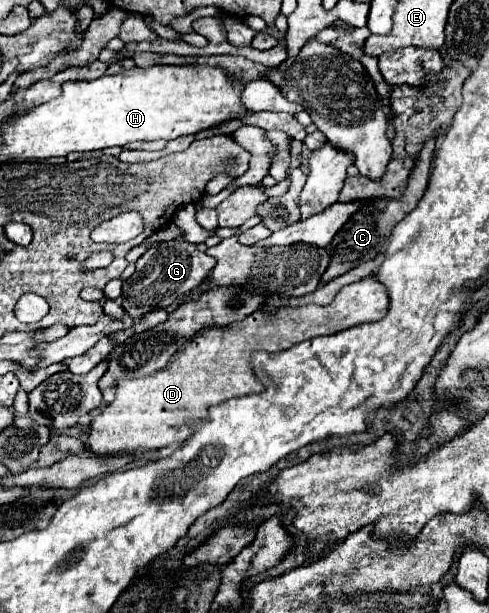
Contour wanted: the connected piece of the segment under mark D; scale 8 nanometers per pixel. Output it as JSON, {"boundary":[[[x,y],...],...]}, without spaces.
{"boundary":[[[368,276],[344,286],[328,306],[308,304],[298,308],[256,310],[228,326],[204,328],[174,354],[164,370],[148,378],[124,378],[118,382],[114,402],[104,406],[90,422],[88,448],[98,456],[120,456],[134,454],[136,450],[160,450],[182,444],[190,436],[190,428],[184,424],[186,418],[204,418],[204,412],[214,404],[262,390],[250,368],[252,352],[282,352],[300,340],[336,334],[362,322],[376,322],[386,316],[386,310],[386,288],[374,276]]]}

